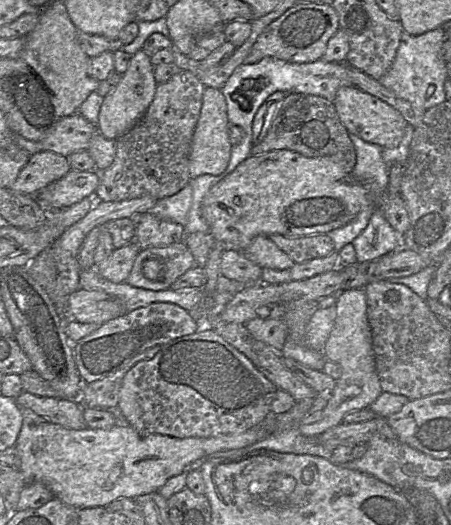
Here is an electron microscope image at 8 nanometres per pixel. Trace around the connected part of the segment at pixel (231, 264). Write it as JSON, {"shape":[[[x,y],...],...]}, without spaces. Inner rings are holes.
{"shape":[[[224,248],[221,256],[220,272],[231,280],[245,285],[260,283],[262,268],[249,260],[242,251]]]}

